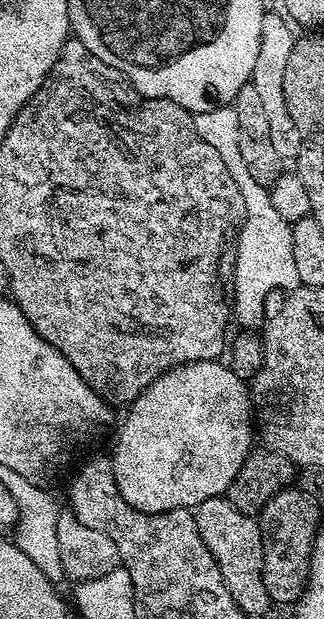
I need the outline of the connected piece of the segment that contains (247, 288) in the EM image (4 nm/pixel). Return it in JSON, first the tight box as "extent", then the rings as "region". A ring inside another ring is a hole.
{"extent":[194,104,300,331],"region":[[[234,104],[222,105],[213,111],[201,111],[194,114],[197,135],[209,143],[221,155],[225,167],[229,167],[229,175],[237,183],[237,191],[241,191],[241,199],[245,201],[243,226],[239,228],[239,242],[235,245],[235,287],[233,290],[233,317],[240,321],[242,328],[255,331],[264,324],[263,312],[267,309],[267,296],[274,289],[290,291],[300,288],[297,266],[293,264],[293,239],[291,225],[281,219],[277,209],[271,203],[268,186],[257,183],[253,175],[249,175],[249,167],[245,167],[245,159],[241,159],[241,131],[237,127],[237,111]]]}

